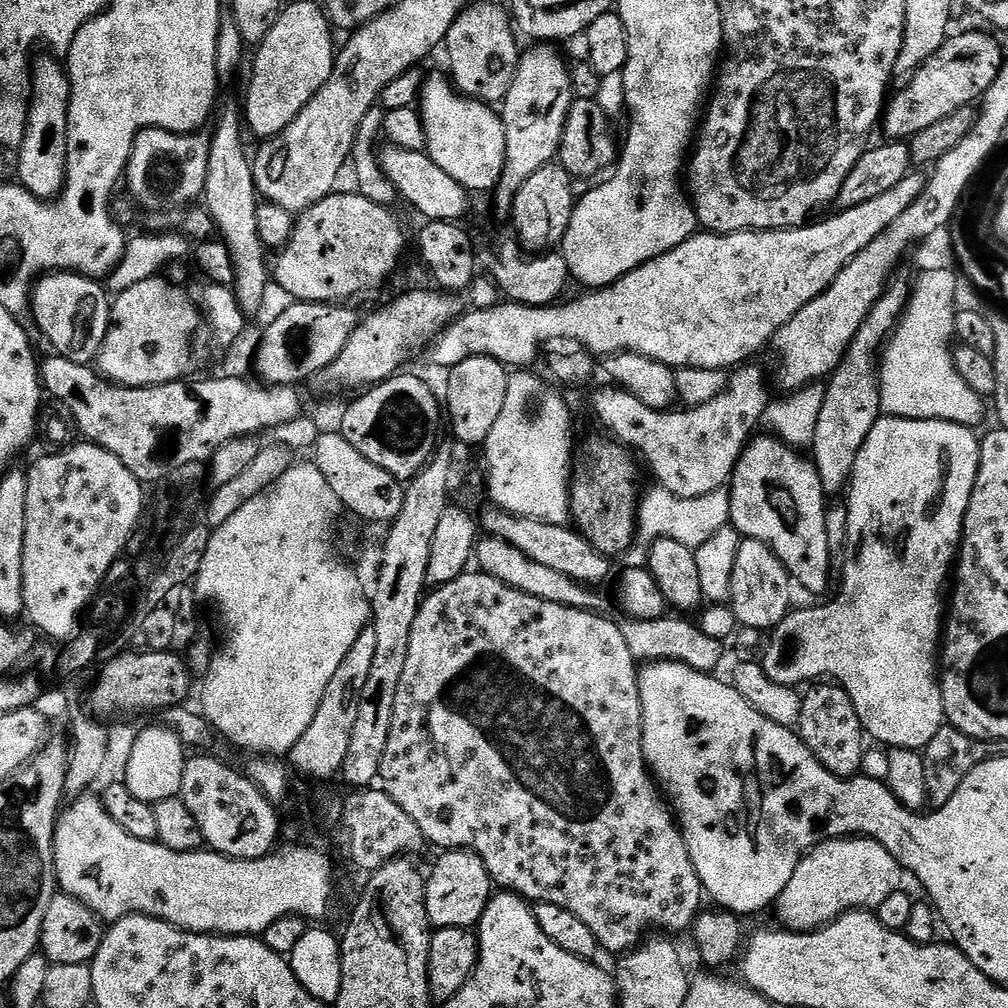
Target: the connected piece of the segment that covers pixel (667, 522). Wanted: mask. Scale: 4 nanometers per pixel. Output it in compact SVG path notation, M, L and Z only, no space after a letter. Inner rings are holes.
M652 486L643 493L638 513L638 536L642 541L673 540L693 550L713 538L722 527L730 524L730 491L727 487L702 494L698 498L682 498L670 494L662 487Z

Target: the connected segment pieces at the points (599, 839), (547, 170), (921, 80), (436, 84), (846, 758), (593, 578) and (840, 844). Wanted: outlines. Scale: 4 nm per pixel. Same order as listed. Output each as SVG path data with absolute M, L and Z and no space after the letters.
M469 570L463 576L454 578L452 582L446 582L445 584L433 587L421 600L416 617L414 618L414 624L410 630L410 640L408 642L408 649L406 650L406 662L402 666L402 674L398 682L398 692L394 694L394 722L390 722L390 742L386 742L386 754L382 754L382 766L380 767L378 784L382 791L390 794L390 798L394 798L394 802L398 802L398 806L402 806L402 810L406 810L406 814L410 814L410 818L414 818L414 826L418 826L418 830L422 830L425 841L429 845L437 844L437 849L440 850L467 850L469 852L476 852L484 859L484 865L490 874L493 885L499 886L501 889L509 892L515 892L517 896L523 896L529 902L535 902L536 904L550 902L550 906L562 906L562 910L570 910L570 914L575 914L579 920L586 922L586 926L590 926L597 945L603 951L605 948L608 952L616 952L615 954L627 954L649 935L648 928L665 928L668 931L665 933L668 934L676 934L672 932L684 932L687 928L689 931L695 925L696 918L702 911L702 905L700 903L705 903L706 893L702 882L698 878L698 870L694 870L694 862L690 862L690 850L686 850L684 833L680 830L680 825L674 815L673 809L666 803L661 789L654 783L648 766L644 762L640 685L636 682L628 684L629 661L626 659L623 651L620 651L621 653L608 652L607 638L604 636L592 636L591 626L588 624L576 624L576 620L572 616L575 615L566 614L566 609L558 602L546 602L542 598L534 598L522 590L514 590L510 586L503 584L498 578L488 576L479 570Z
M559 162L546 164L540 170L534 170L530 178L526 178L522 190L518 190L514 198L510 217L511 223L516 223L515 239L525 253L543 254L553 246L563 245L578 199L577 193L572 193L572 184L574 177Z
M960 32L957 34L949 35L948 39L944 41L943 46L937 52L935 52L931 58L924 64L924 67L919 68L917 72L913 72L910 79L907 81L908 84L896 97L893 95L891 99L887 101L886 107L882 113L882 129L889 141L892 142L904 142L913 136L917 136L922 130L926 130L926 126L934 126L934 122L942 122L942 118L946 118L946 114L954 114L954 110L959 108L966 108L975 105L986 94L986 90L990 90L990 82L994 82L994 78L998 78L998 70L1006 63L1006 56L1004 52L1000 49L1000 44L992 36L987 36L984 32Z
M430 75L423 81L418 99L418 111L424 118L426 130L427 154L439 168L446 170L454 182L467 188L469 193L491 193L496 183L504 173L506 162L506 130L501 113L493 105L485 104L482 100L469 100L467 96L460 95L447 79Z
M820 682L809 687L808 690L808 693L806 691L803 693L801 702L801 716L798 725L798 735L801 742L812 751L814 758L818 758L818 762L822 766L826 766L826 770L830 770L830 774L845 778L857 775L863 766L866 733L858 718L858 710L854 710L854 702L850 702L850 694L846 694L846 690L835 682Z
M488 506L484 512L482 528L483 531L485 528L488 536L497 536L502 542L514 546L514 550L522 550L522 554L526 554L530 562L538 562L538 566L558 570L558 574L566 574L566 578L576 580L579 584L600 586L596 584L602 583L612 572L613 561L601 554L575 527L522 518L501 508Z
M871 838L826 840L803 856L786 890L776 899L779 923L794 932L812 932L836 920L843 912L874 910L900 887L900 863L878 841Z

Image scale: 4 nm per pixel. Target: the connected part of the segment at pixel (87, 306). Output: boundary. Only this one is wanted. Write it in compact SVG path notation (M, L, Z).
M49 272L41 276L40 279L36 281L32 289L32 313L34 314L34 318L40 327L40 336L43 337L43 339L48 339L49 342L52 343L51 351L55 353L55 355L66 358L70 362L78 362L79 364L87 365L91 365L93 361L99 357L100 347L106 338L106 334L108 333L108 325L110 323L110 296L107 296L107 294L104 293L104 288L100 284L103 283L97 282L90 276L80 276L77 272Z

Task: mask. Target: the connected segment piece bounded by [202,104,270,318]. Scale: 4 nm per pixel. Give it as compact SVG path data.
M228 104L219 109L215 117L216 129L210 132L208 142L208 169L204 183L203 207L212 216L212 223L218 229L219 239L230 250L230 258L234 262L236 283L234 291L236 300L245 317L252 315L264 304L264 295L268 292L270 284L270 260L264 257L266 247L258 232L258 193L254 174L252 173L252 160L250 152L244 149L244 136L242 131L242 112L239 107Z

